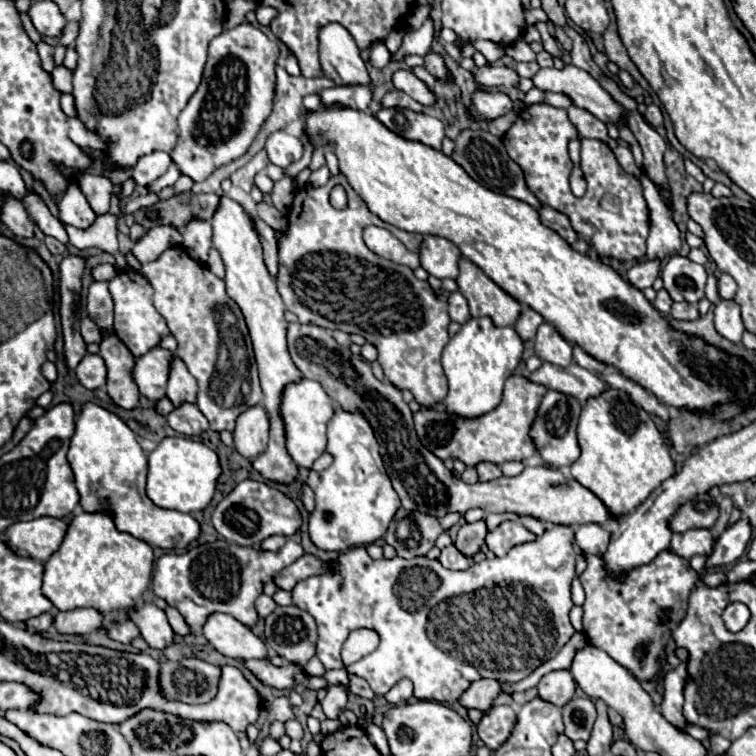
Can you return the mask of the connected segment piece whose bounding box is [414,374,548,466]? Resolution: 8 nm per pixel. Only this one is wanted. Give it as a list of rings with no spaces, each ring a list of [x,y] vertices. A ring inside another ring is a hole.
[[[514,374],[506,380],[502,402],[492,412],[486,412],[478,418],[462,418],[446,410],[422,406],[418,412],[414,412],[416,434],[420,442],[442,462],[448,458],[456,458],[462,460],[466,466],[476,466],[480,462],[502,464],[508,460],[526,460],[536,454],[532,442],[528,440],[528,428],[532,426],[536,408],[546,390],[548,388],[540,384],[532,384],[526,376]]]

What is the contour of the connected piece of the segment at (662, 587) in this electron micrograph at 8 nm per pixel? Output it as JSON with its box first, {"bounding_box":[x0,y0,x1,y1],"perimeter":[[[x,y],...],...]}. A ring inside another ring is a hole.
{"bounding_box":[576,548,698,680],"perimeter":[[[576,548],[576,554],[586,560],[588,568],[582,572],[580,582],[586,592],[584,602],[584,634],[590,644],[610,654],[618,664],[628,668],[638,680],[652,680],[658,672],[660,652],[666,648],[670,634],[678,628],[686,612],[688,592],[696,586],[698,572],[690,568],[690,562],[674,554],[672,550],[660,552],[652,564],[634,568],[624,584],[616,584],[604,576],[600,568],[600,556],[584,554]]]}

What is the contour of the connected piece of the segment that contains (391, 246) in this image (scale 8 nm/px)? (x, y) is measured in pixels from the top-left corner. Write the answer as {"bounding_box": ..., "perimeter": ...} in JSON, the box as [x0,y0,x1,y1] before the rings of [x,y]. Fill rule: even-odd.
{"bounding_box":[364,226,420,270],"perimeter":[[[368,226],[364,230],[364,242],[366,246],[376,252],[378,256],[386,258],[386,260],[392,260],[396,264],[402,264],[402,266],[408,266],[412,270],[416,270],[420,266],[420,260],[418,260],[418,254],[416,252],[410,252],[400,240],[396,240],[386,228],[376,228],[376,226]]]}

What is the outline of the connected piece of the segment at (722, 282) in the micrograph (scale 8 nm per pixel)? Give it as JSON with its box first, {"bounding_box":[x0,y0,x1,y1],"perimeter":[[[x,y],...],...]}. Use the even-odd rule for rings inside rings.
{"bounding_box":[718,274,736,300],"perimeter":[[[722,274],[720,278],[718,278],[718,292],[720,292],[720,296],[724,298],[724,300],[732,300],[734,298],[734,294],[736,294],[736,280],[730,276],[730,274]]]}

